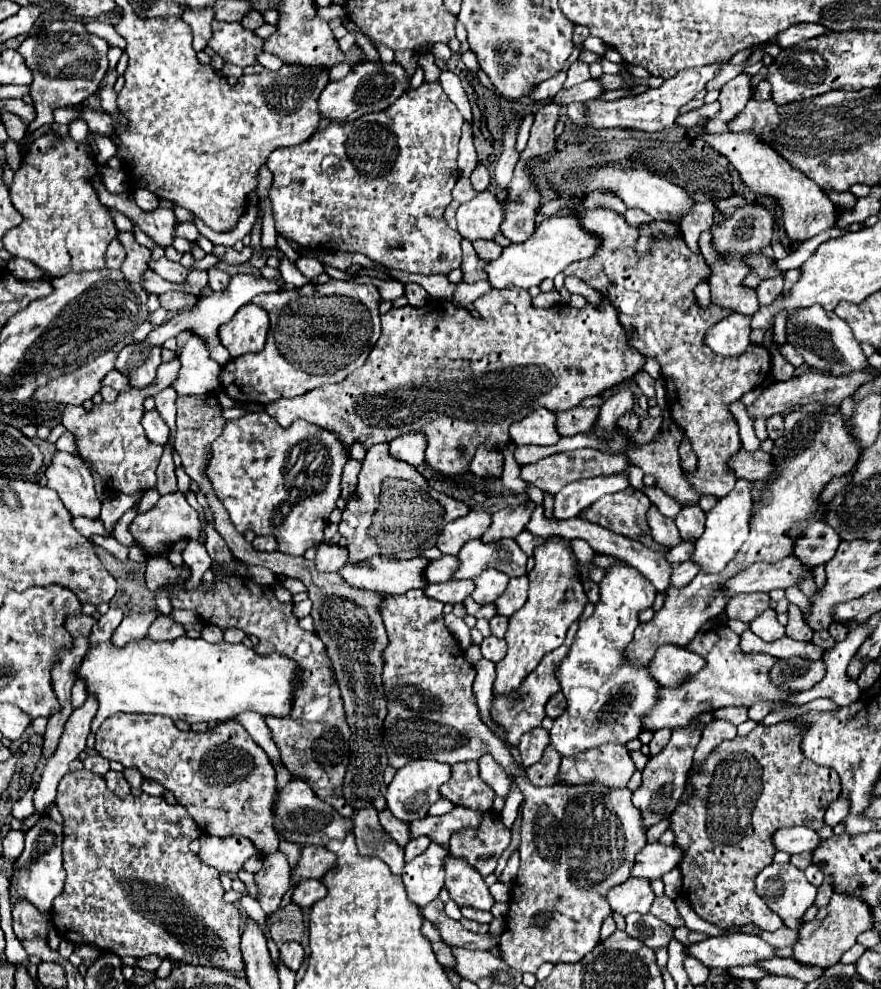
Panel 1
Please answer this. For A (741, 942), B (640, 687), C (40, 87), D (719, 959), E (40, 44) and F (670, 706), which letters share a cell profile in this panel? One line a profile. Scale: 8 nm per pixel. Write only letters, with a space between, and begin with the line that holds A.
A D
B
C E
F

